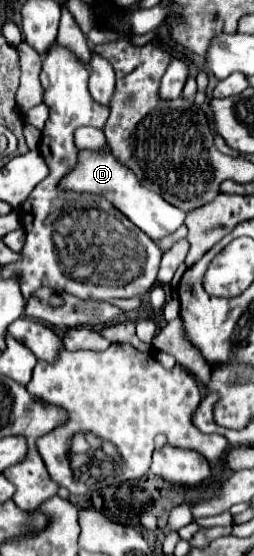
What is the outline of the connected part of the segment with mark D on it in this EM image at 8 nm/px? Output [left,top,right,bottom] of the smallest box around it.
[59,149,185,241]

